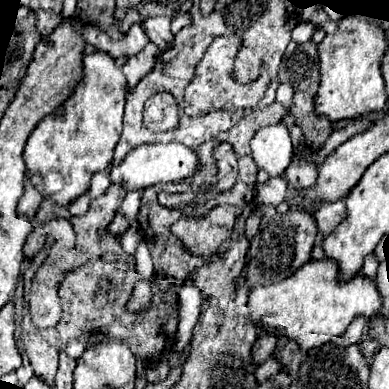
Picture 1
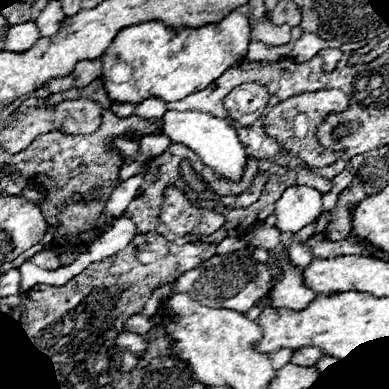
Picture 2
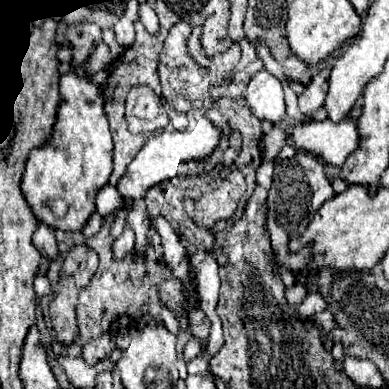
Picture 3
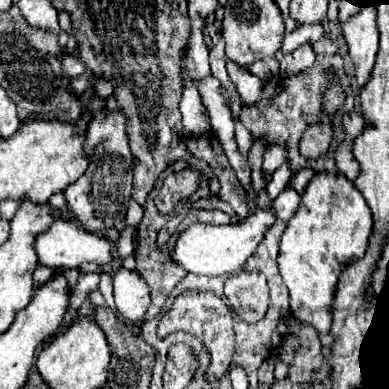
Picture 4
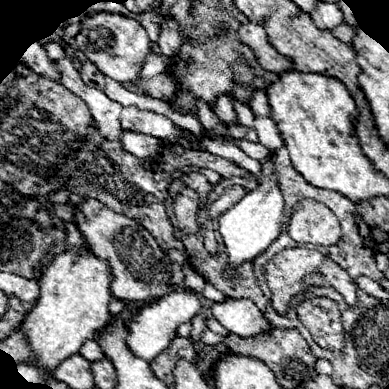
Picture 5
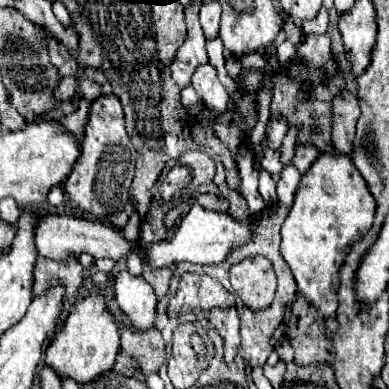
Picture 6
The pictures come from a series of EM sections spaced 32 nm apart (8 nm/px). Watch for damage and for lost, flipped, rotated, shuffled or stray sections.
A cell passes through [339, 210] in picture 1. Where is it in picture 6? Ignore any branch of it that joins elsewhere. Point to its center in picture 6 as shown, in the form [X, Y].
[59, 237]

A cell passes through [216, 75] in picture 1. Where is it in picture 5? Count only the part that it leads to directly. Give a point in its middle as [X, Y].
[293, 272]

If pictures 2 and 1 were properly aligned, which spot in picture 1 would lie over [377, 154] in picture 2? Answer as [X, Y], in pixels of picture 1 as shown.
[289, 53]

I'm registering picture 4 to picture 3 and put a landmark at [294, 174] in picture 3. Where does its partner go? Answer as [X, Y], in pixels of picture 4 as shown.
[104, 213]

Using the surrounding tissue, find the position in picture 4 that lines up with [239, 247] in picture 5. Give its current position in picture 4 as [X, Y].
[181, 254]

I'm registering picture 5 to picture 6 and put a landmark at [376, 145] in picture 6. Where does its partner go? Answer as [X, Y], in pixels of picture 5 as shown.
[298, 40]

